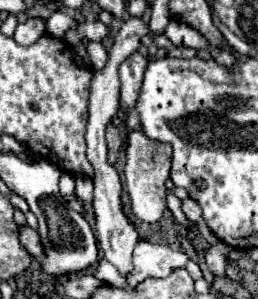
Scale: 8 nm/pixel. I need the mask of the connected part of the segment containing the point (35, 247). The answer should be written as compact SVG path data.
M24 226L24 228L18 232L18 236L20 236L20 242L26 246L26 250L28 250L34 258L38 258L38 256L44 254L44 248L42 248L42 244L40 244L40 234L34 232L30 226Z

